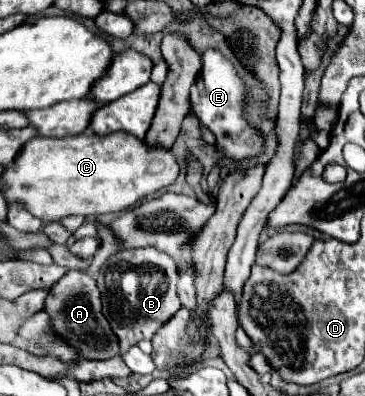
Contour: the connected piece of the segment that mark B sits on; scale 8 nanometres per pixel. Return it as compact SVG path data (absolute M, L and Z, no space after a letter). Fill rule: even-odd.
M153 246L123 250L113 254L97 274L97 288L103 298L103 316L109 320L111 330L119 338L121 354L127 354L131 346L141 340L151 340L159 326L167 324L175 310L181 308L177 296L179 264L169 254L155 250Z

